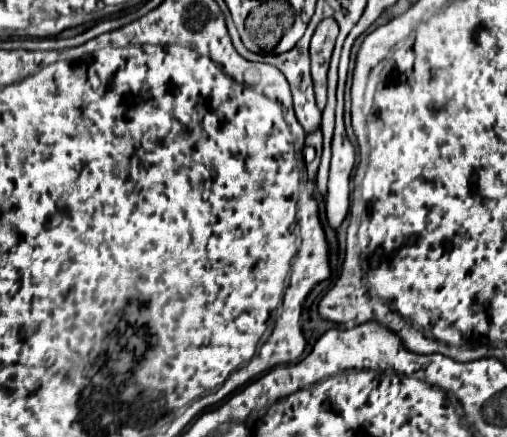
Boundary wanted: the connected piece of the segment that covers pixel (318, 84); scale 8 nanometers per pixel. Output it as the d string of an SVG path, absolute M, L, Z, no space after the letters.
M326 18L318 24L318 28L312 36L312 42L310 42L314 94L316 94L316 106L320 110L324 110L324 106L326 106L326 72L328 72L336 36L338 36L338 24L332 18Z

